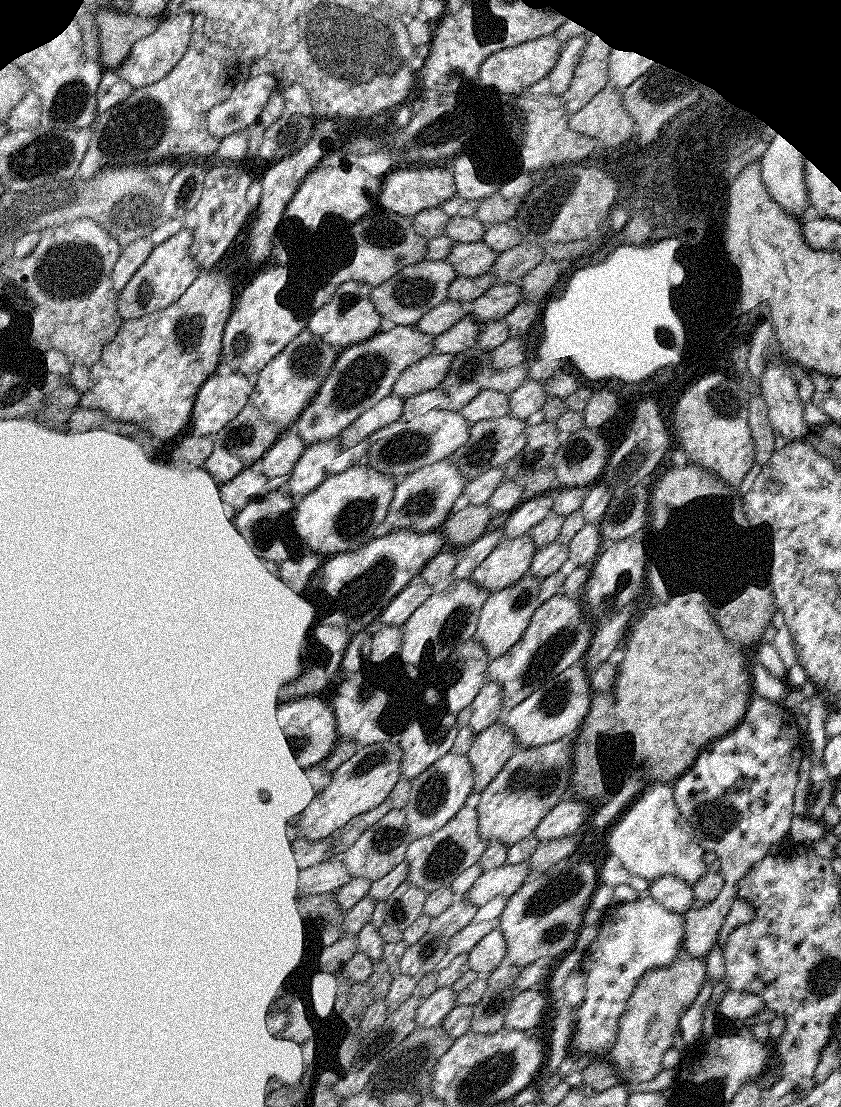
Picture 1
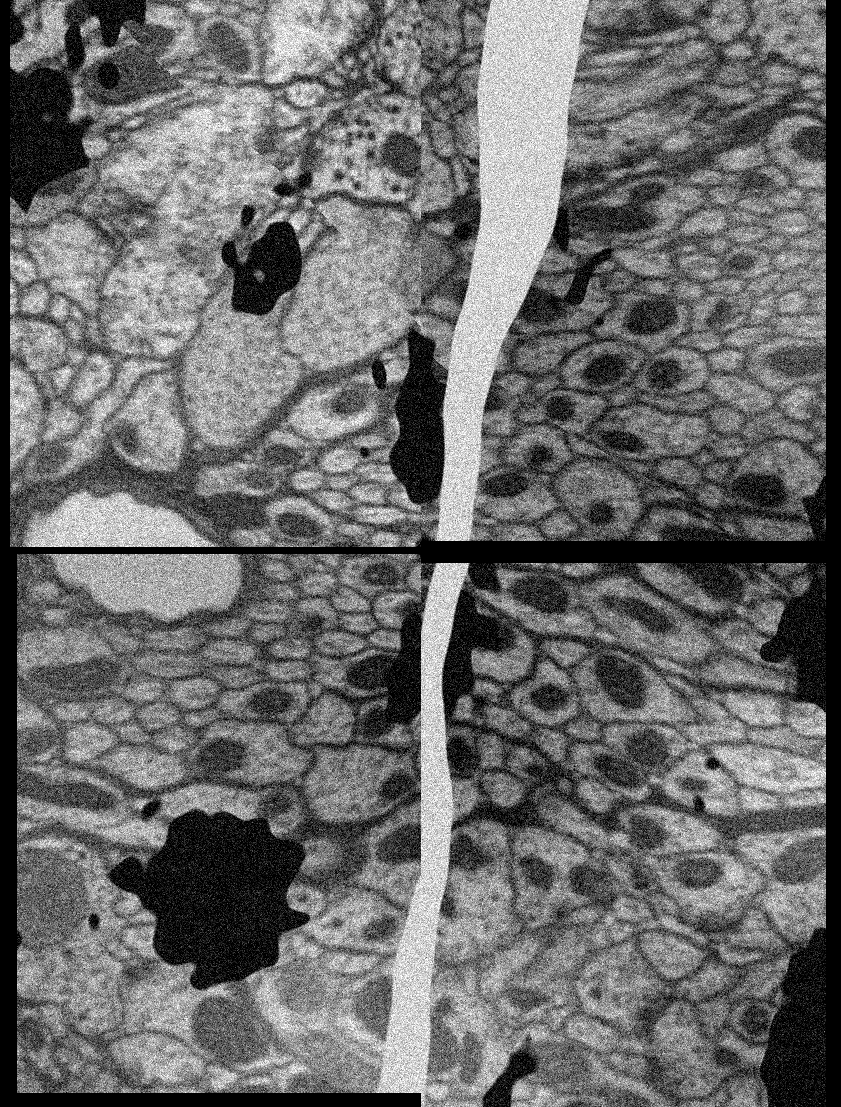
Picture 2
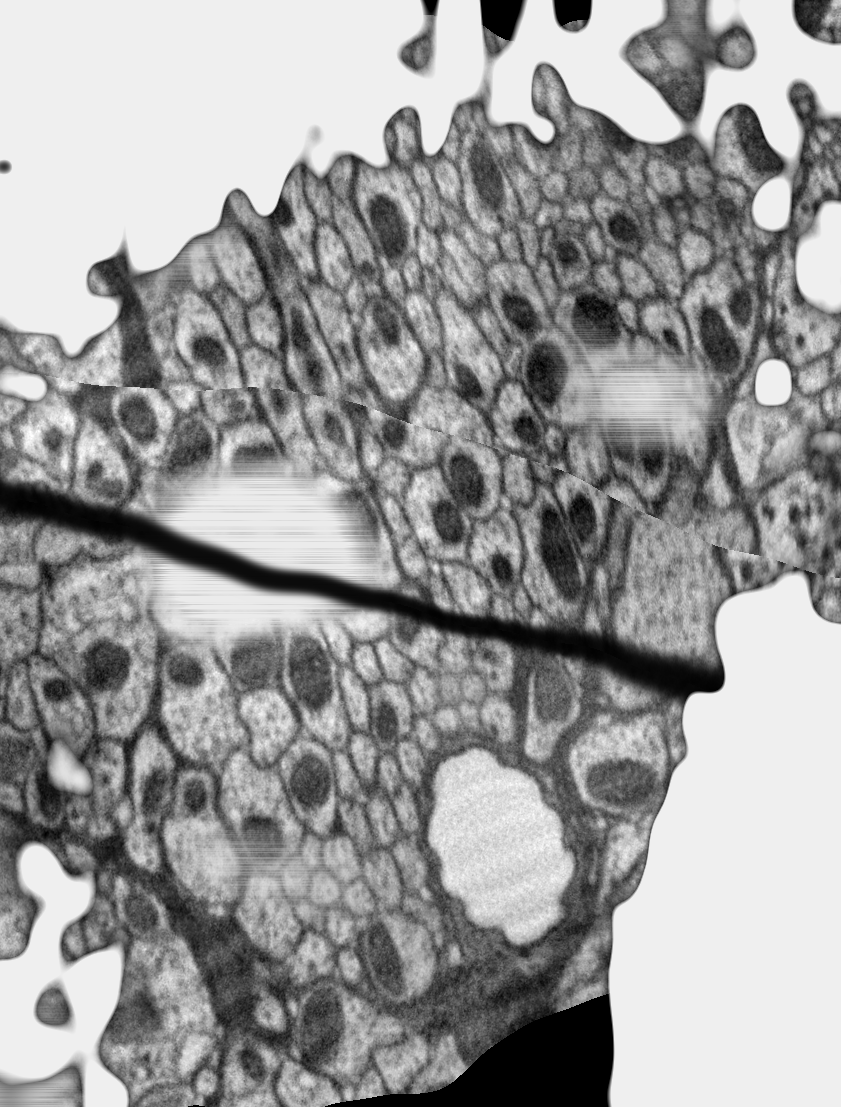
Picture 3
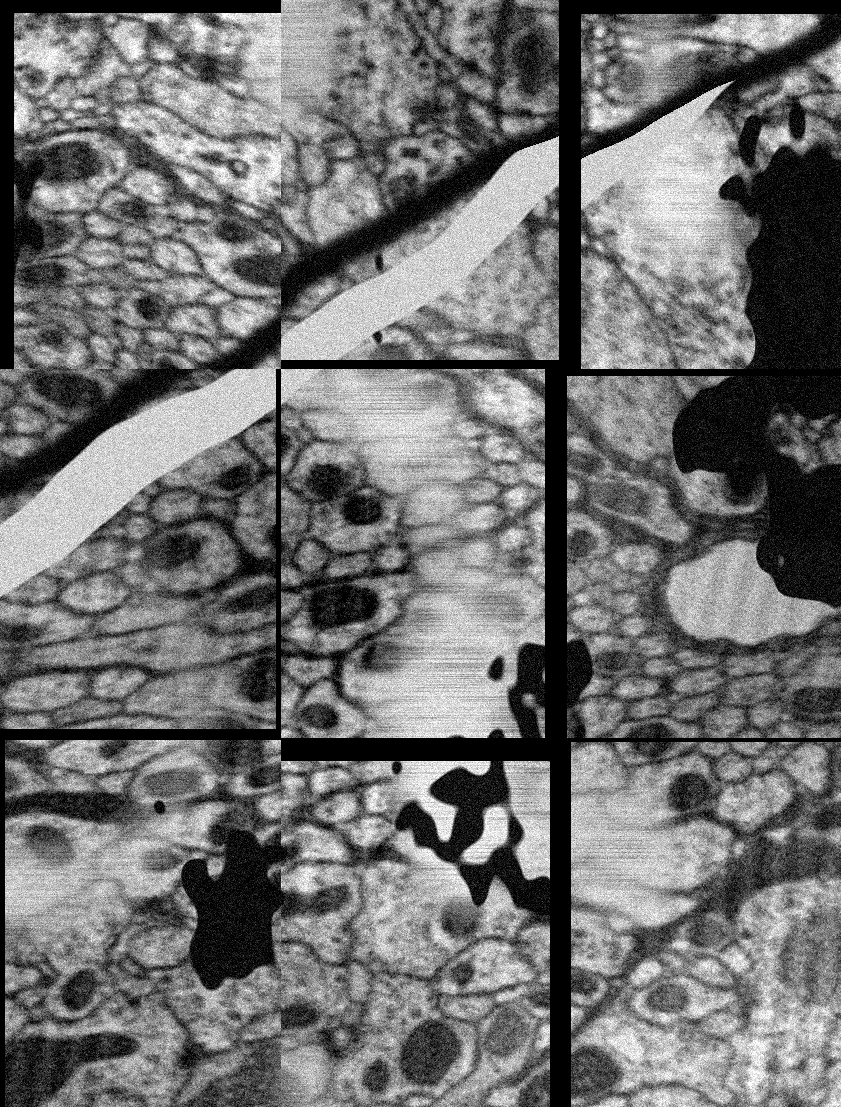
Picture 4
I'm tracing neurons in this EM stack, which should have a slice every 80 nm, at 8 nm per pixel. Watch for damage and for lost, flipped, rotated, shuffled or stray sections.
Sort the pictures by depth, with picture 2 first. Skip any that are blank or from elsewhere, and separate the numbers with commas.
2, 1, 4, 3

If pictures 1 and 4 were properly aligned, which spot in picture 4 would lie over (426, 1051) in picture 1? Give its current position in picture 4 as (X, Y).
(48, 231)

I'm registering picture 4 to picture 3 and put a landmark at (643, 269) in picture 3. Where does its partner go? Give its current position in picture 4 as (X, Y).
(199, 310)

